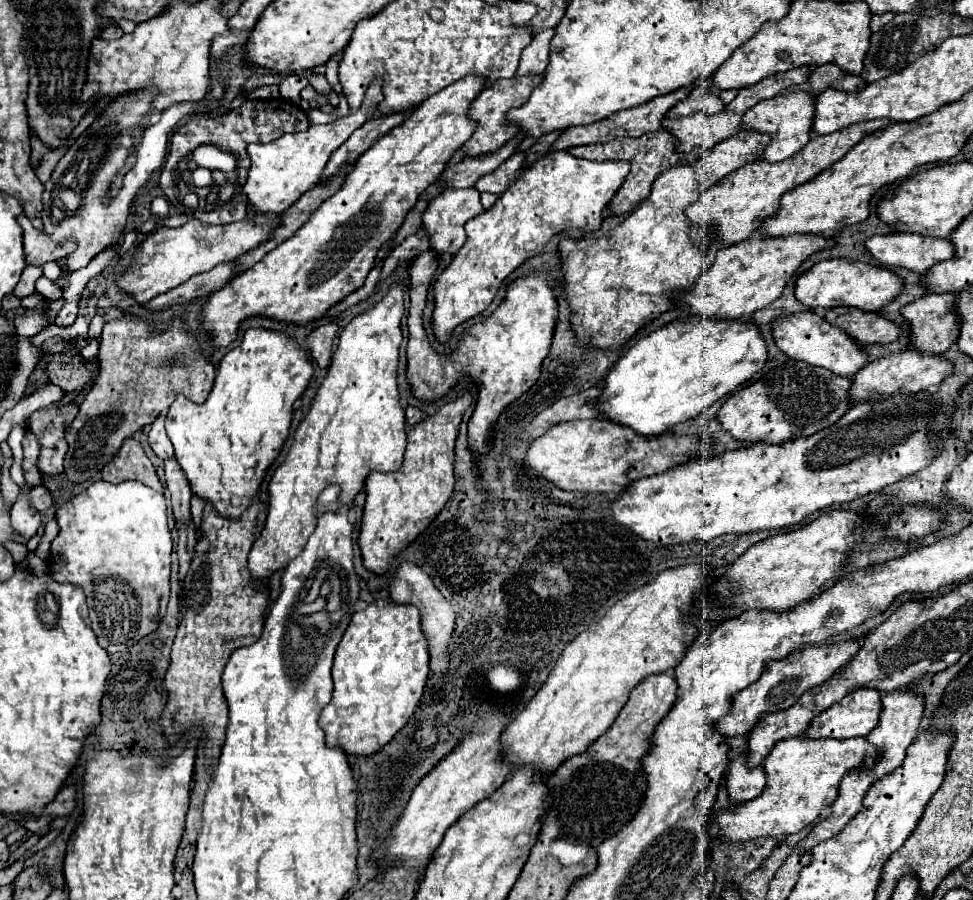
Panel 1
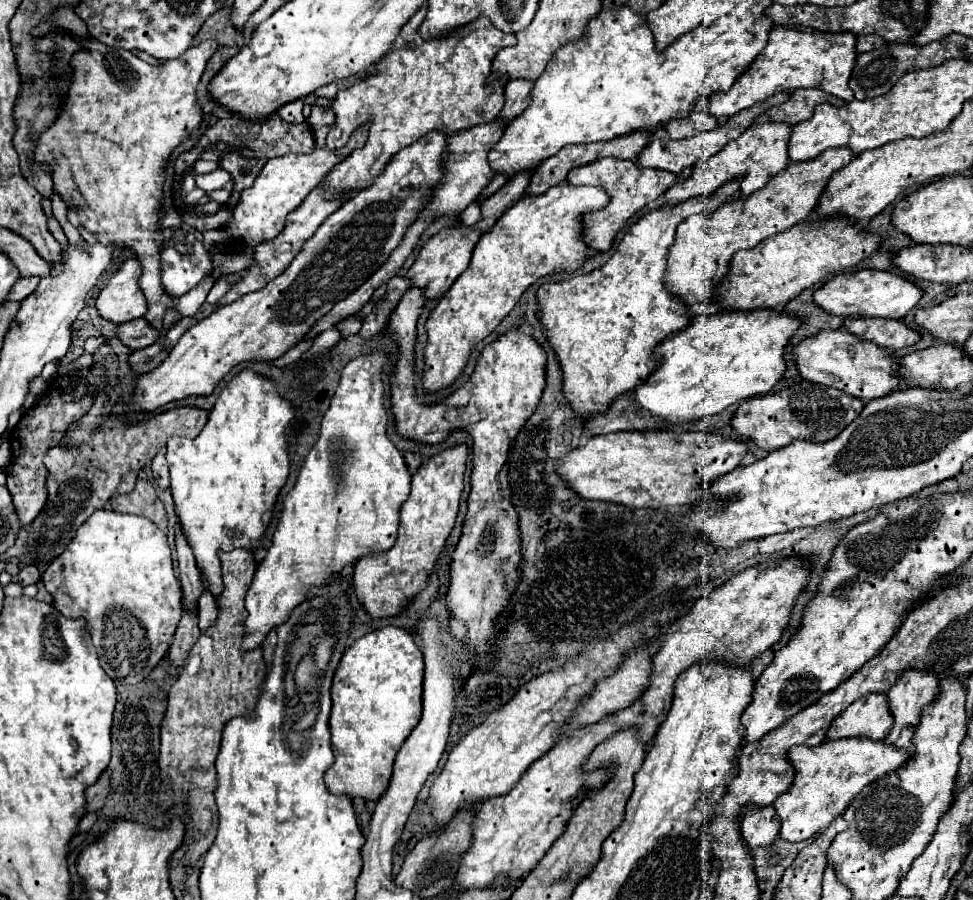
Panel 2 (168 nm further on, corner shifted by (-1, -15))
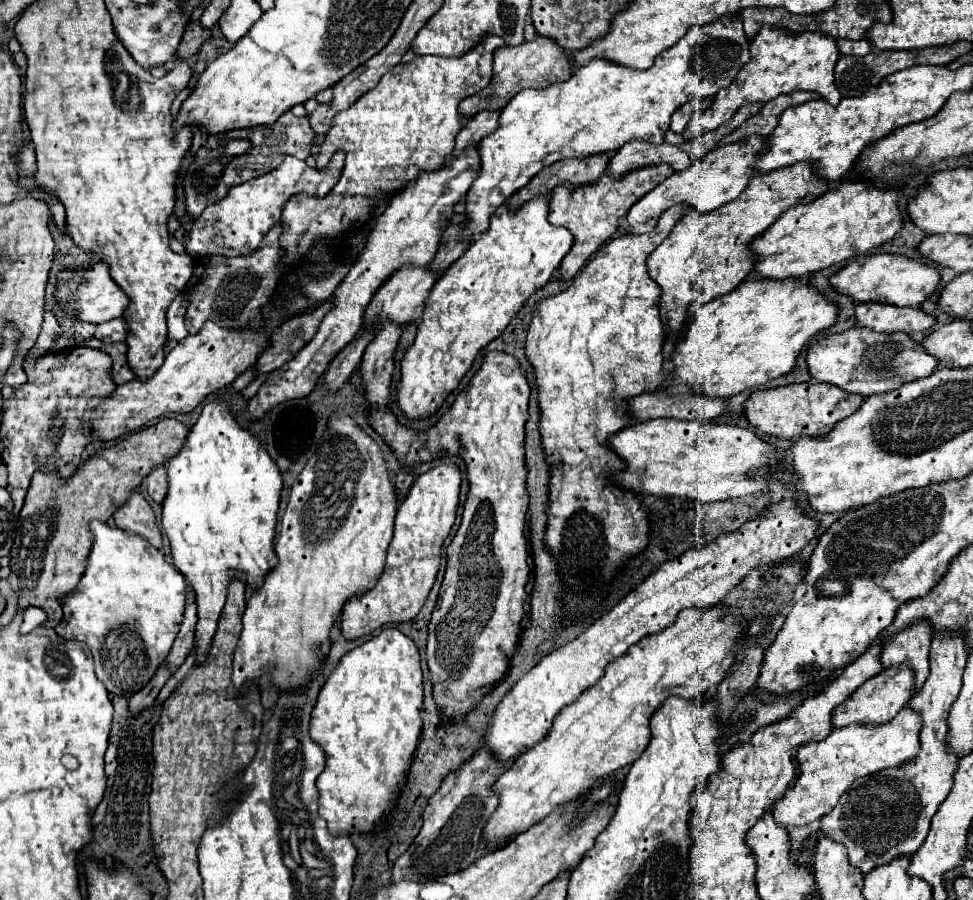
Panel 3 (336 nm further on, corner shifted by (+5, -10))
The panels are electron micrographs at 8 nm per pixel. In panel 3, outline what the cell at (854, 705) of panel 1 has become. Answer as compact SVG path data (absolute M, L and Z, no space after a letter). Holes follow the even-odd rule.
M899 667L899 671L891 671L891 669L883 669L875 679L869 679L867 683L863 683L849 699L845 699L835 711L833 711L833 727L845 727L851 723L859 723L859 725L867 725L867 723L887 723L891 721L911 699L911 671L903 671L903 667Z

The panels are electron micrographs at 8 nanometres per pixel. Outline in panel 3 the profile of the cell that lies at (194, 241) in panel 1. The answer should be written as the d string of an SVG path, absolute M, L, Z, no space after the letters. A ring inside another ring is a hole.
M97 263L87 271L63 271L59 275L59 285L57 285L57 301L63 305L65 311L69 313L77 313L77 317L81 321L89 321L89 323L105 323L111 321L115 317L123 317L125 309L129 307L129 297L125 295L125 291L121 291L121 287L117 287L117 283L111 277L109 265L107 263Z

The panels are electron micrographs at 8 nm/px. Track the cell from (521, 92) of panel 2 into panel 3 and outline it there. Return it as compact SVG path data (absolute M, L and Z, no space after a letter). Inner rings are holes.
M481 111L475 117L471 117L471 121L459 131L455 147L463 147L463 143L481 141L485 135L489 135L499 125L499 115L501 111Z

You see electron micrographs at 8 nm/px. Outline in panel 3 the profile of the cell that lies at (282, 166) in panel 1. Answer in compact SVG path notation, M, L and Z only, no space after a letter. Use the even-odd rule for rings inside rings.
M285 155L279 167L233 187L225 199L207 207L201 217L195 219L193 229L189 231L187 253L191 257L249 255L259 247L267 231L279 221L281 211L291 195L299 191L307 191L309 195L327 195L337 181L339 173L333 169L315 169L293 155Z

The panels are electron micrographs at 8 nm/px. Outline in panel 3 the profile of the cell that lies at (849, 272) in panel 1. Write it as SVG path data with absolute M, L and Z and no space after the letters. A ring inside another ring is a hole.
M861 255L851 259L843 269L829 277L831 287L853 299L855 303L879 301L895 307L919 307L939 285L939 273L933 267L917 263L901 255Z

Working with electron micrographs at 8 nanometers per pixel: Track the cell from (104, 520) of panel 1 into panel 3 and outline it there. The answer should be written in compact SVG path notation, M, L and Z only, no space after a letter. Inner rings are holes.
M97 519L89 523L89 531L93 533L93 547L87 555L85 573L81 575L77 589L61 599L63 619L59 625L61 629L55 631L65 639L77 639L89 645L95 659L95 673L109 693L135 693L147 685L159 663L167 659L167 653L177 637L185 609L185 577L173 569L165 555L141 535L131 535L125 529Z

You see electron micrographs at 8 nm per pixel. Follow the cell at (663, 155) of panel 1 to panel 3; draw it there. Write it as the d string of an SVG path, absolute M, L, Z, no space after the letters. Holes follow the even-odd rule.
M659 163L653 167L639 167L633 169L621 177L613 177L611 173L603 173L595 183L585 185L573 185L573 183L561 183L551 193L551 211L549 211L549 223L555 223L559 227L567 227L575 235L575 247L567 253L567 259L561 263L561 279L575 277L585 263L611 239L611 235L617 231L619 221L627 215L627 211L649 191L653 191L655 185L659 185L663 179L667 179L673 173L673 169L667 163Z

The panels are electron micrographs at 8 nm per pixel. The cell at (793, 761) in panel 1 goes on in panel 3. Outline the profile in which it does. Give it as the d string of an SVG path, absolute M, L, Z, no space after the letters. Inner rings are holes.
M905 707L885 725L847 725L843 729L833 729L823 741L805 743L797 751L799 777L791 789L773 805L771 813L781 827L787 825L807 825L831 811L839 797L853 785L857 777L877 773L887 767L901 765L919 753L919 731L921 719L913 709Z

